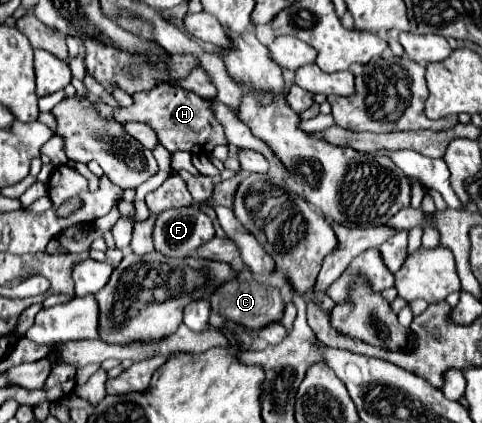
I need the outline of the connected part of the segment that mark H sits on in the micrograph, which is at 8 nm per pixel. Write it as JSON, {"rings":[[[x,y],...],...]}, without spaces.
{"rings":[[[165,83],[165,85],[159,85],[159,89],[153,89],[147,93],[135,93],[133,101],[135,103],[131,107],[115,109],[113,117],[123,123],[139,121],[139,123],[151,125],[151,129],[155,129],[155,133],[159,133],[159,143],[171,153],[189,151],[195,155],[209,155],[213,151],[213,147],[227,143],[223,125],[213,115],[211,101],[201,99],[193,91],[181,89],[179,85]]]}

